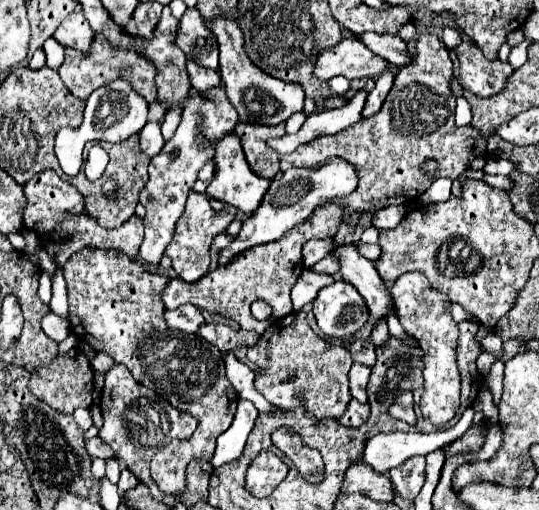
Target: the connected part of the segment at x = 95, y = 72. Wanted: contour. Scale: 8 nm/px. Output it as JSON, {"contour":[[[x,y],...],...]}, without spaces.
{"contour":[[[95,34],[93,44],[91,44],[91,56],[83,56],[81,52],[67,48],[65,50],[65,62],[59,68],[59,76],[61,76],[63,84],[73,92],[73,96],[77,96],[81,100],[87,100],[87,96],[93,90],[107,86],[117,78],[125,78],[127,82],[131,82],[133,90],[137,90],[149,104],[157,100],[157,86],[155,86],[157,70],[153,70],[153,64],[143,54],[137,54],[129,48],[121,50],[117,46],[115,48],[109,46],[109,40],[103,38],[103,34]]]}

